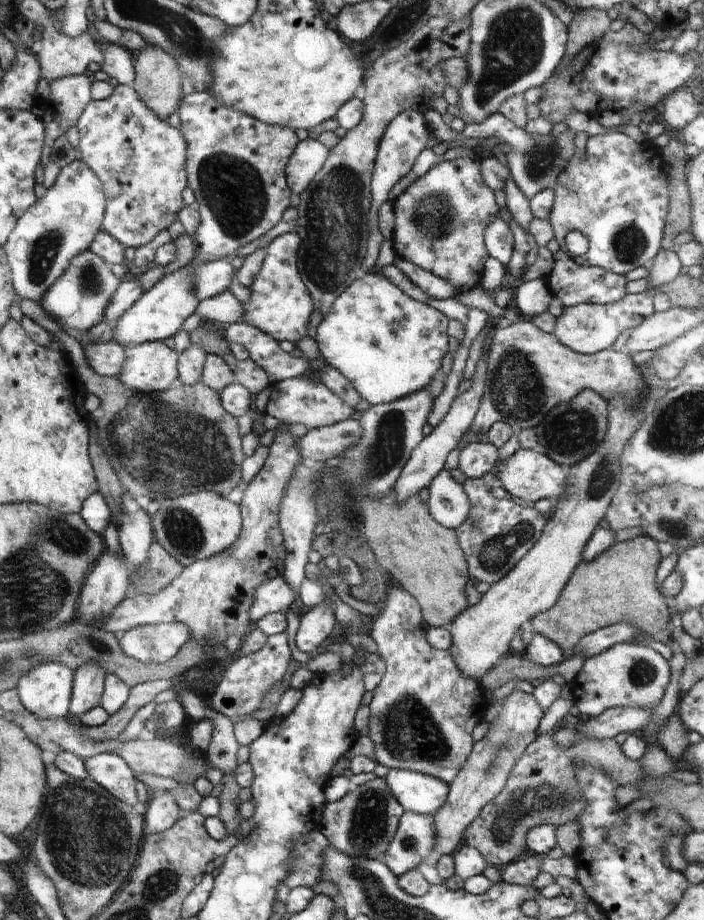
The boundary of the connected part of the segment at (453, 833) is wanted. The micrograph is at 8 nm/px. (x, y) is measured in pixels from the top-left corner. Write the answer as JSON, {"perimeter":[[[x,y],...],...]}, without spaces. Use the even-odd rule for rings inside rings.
{"perimeter":[[[515,688],[512,693],[503,700],[502,710],[493,722],[489,724],[486,735],[477,742],[473,754],[469,756],[468,762],[461,768],[457,778],[449,784],[449,796],[446,803],[438,812],[434,813],[434,824],[438,828],[438,848],[422,860],[422,864],[415,868],[424,880],[430,885],[443,885],[440,874],[437,871],[438,858],[444,855],[452,855],[463,843],[464,832],[478,818],[481,811],[497,796],[500,795],[518,760],[528,750],[526,746],[536,739],[536,730],[542,720],[542,708],[534,700],[534,695]]]}

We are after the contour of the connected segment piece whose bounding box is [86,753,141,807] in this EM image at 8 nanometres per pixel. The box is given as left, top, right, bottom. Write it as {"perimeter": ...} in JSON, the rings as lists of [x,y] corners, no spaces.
{"perimeter":[[[99,754],[86,761],[91,778],[98,781],[116,798],[130,806],[139,807],[140,796],[136,790],[139,779],[134,769],[118,754]]]}

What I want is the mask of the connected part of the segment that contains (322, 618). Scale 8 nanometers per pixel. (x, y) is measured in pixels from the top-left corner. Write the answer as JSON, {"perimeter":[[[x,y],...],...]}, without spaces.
{"perimeter":[[[328,604],[316,605],[302,616],[294,644],[300,652],[315,653],[316,648],[322,646],[324,640],[334,632],[336,621],[335,610]]]}

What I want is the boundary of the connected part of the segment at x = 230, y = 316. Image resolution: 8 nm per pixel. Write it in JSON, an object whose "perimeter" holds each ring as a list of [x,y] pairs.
{"perimeter":[[[231,290],[220,296],[201,301],[196,312],[202,322],[222,322],[236,324],[242,321],[242,301],[238,300]]]}

